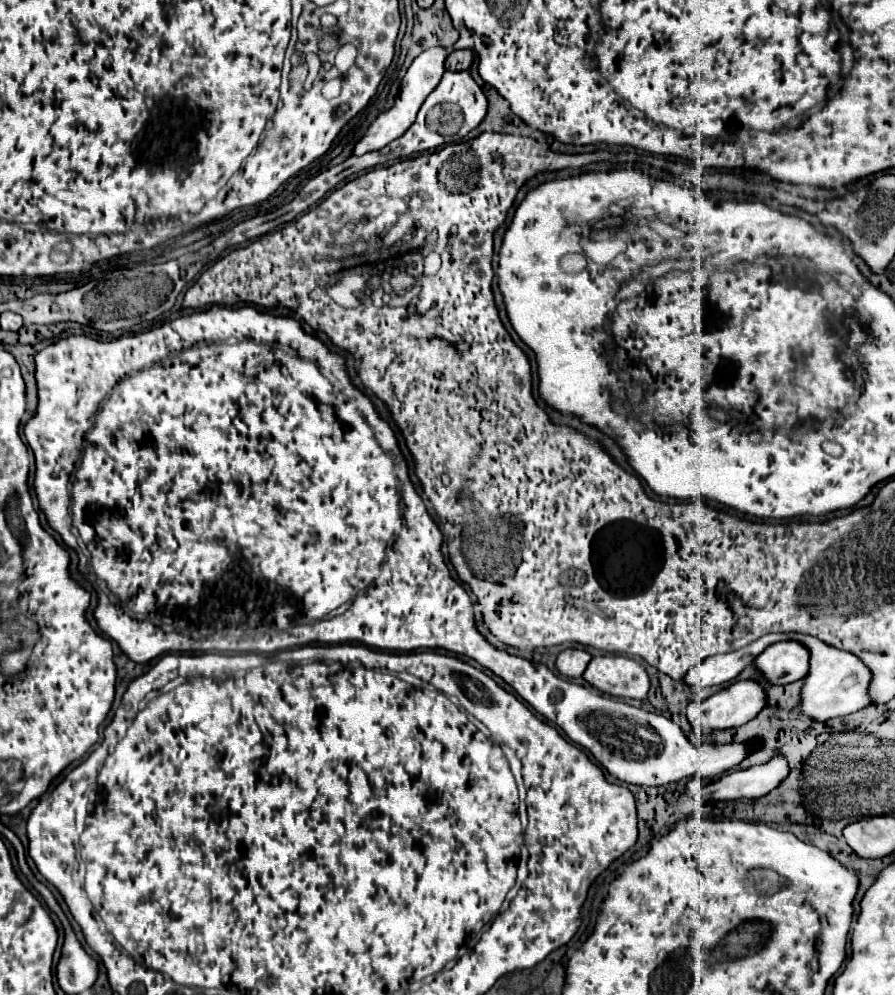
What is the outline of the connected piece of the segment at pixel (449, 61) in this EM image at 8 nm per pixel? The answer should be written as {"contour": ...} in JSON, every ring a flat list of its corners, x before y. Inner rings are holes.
{"contour":[[454,50,446,58,446,70,468,70,472,66,474,52,472,50]]}

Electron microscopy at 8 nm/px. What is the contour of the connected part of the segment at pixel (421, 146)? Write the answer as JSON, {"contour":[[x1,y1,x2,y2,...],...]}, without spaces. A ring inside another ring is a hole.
{"contour":[[444,72,438,88,422,104,418,118,408,128,408,132,404,136,396,138,386,148,366,153,362,155,362,158,358,156,356,158,356,173,376,166,384,166,388,162,392,164,392,162,410,158,420,152,438,150,444,144,460,142,472,130,476,130,480,126,480,122,486,118,486,114,488,114,488,98,484,96,482,88,474,82,470,72]]}

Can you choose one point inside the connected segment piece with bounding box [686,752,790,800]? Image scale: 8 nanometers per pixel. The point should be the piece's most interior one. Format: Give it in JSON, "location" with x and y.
{"location":[754,782]}

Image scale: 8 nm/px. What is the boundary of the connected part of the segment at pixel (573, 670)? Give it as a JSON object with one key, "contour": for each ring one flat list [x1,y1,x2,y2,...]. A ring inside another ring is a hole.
{"contour":[[566,648,556,658,556,668,570,678,580,678,592,656,582,648]]}

